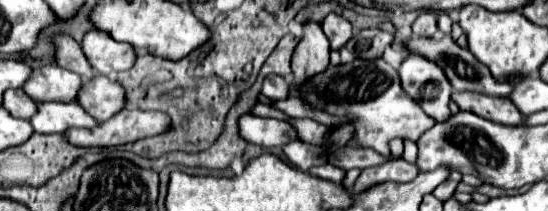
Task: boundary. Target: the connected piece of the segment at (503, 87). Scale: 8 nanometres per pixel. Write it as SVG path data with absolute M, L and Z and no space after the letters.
M413 36L407 42L407 48L411 52L419 52L425 58L437 62L445 70L445 74L451 80L455 92L483 92L487 96L507 96L507 98L509 98L509 92L513 92L515 84L505 84L505 82L493 80L493 74L489 72L489 68L485 68L485 64L481 64L467 48L461 48L457 42L453 42L451 36L443 36L441 40L437 40L437 38L429 38L427 40L427 38Z

